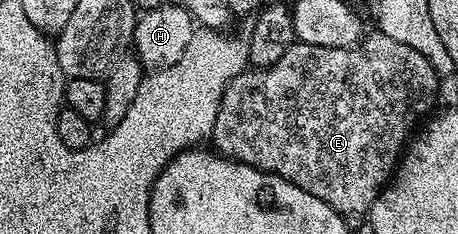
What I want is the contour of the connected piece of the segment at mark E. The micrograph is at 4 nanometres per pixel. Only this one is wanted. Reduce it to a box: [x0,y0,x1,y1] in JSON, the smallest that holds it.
[209,34,441,218]

